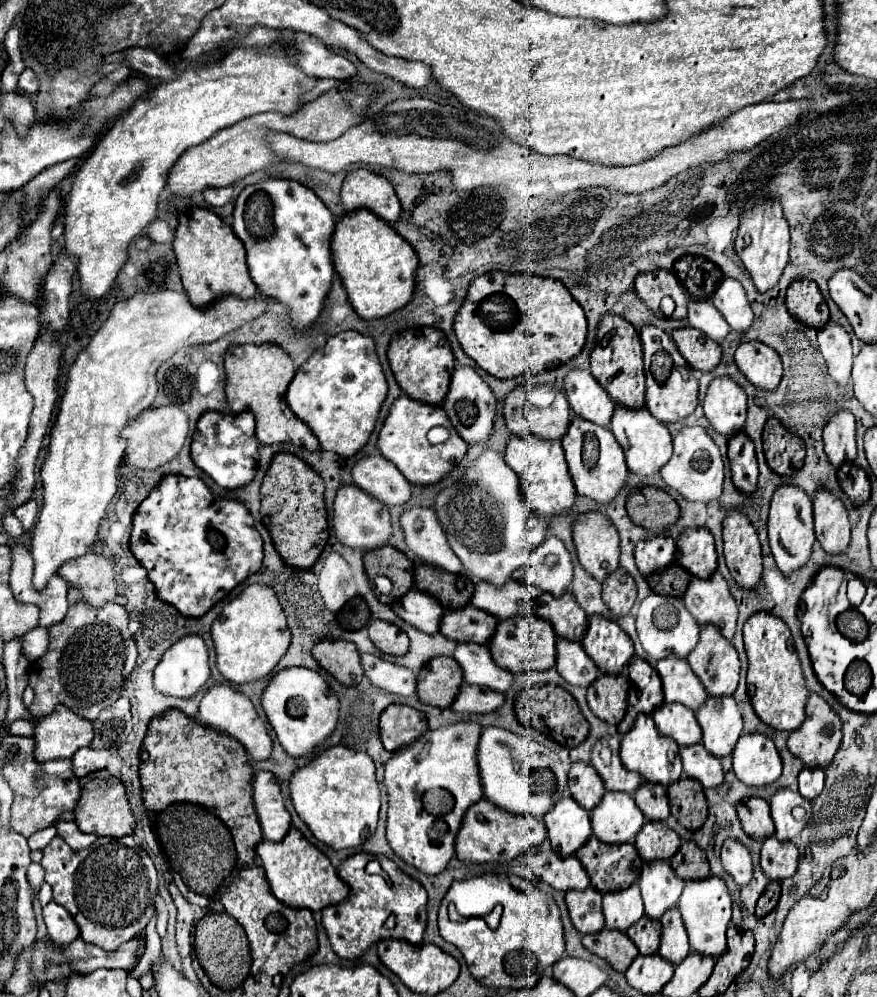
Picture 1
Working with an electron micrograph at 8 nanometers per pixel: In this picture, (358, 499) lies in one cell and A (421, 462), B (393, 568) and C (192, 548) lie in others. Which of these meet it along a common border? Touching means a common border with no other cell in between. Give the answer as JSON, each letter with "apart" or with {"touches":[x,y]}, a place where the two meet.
{"A":"apart","B":{"touches":[376,548]},"C":"apart"}

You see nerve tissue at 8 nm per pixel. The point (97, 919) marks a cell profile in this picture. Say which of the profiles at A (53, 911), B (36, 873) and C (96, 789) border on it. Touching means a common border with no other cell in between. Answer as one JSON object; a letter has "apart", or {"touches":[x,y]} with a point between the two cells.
{"A":{"touches":[70,915]},"B":{"touches":[44,871]},"C":{"touches":[114,837]}}

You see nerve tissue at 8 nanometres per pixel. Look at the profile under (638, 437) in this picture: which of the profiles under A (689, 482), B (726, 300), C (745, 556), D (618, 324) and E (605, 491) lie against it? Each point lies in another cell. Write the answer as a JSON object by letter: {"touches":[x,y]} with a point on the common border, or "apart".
{"A":{"touches":[670,457]},"B":"apart","C":"apart","D":{"touches":[630,408]},"E":{"touches":[622,449]}}

